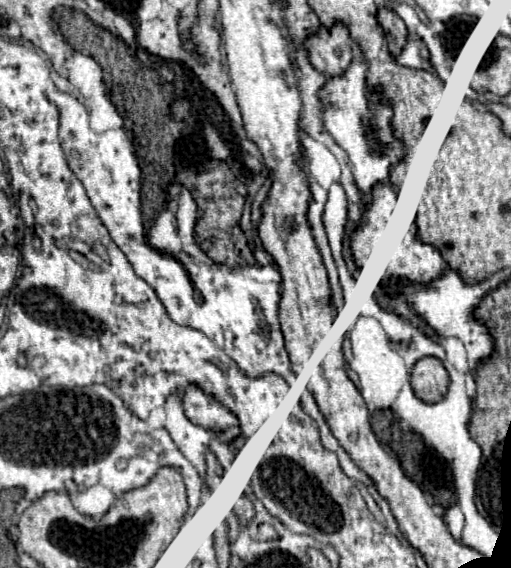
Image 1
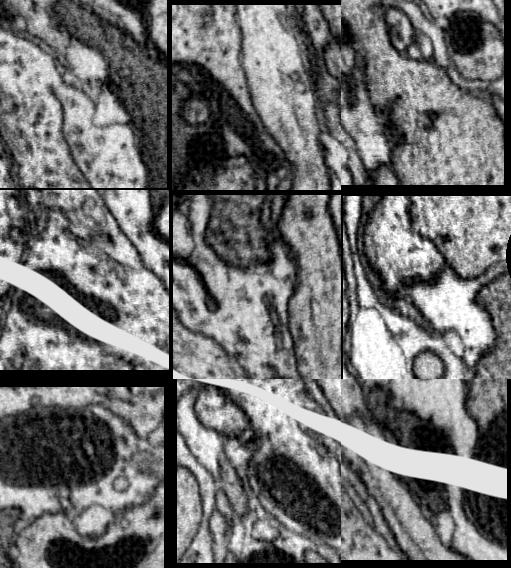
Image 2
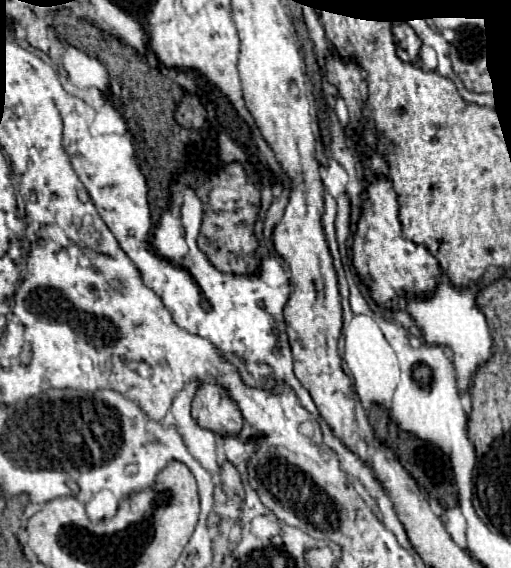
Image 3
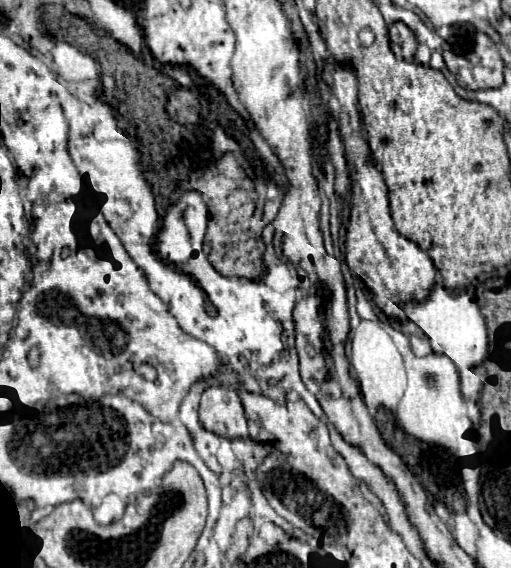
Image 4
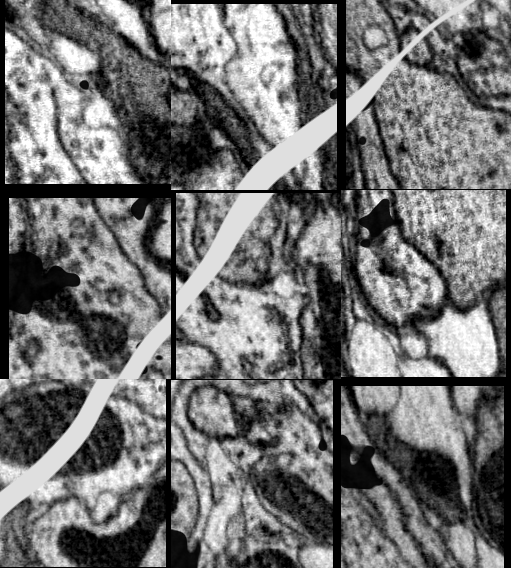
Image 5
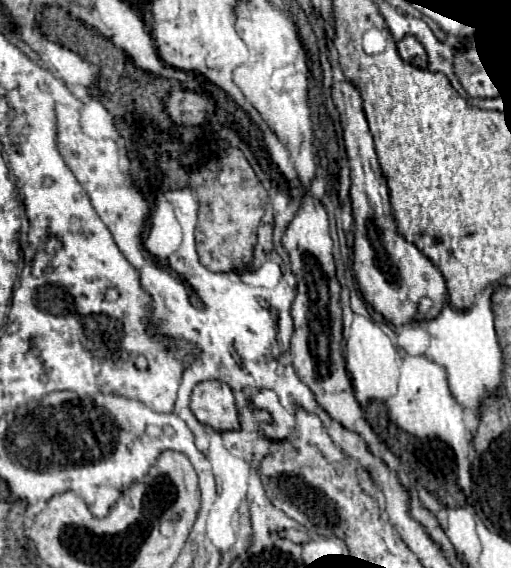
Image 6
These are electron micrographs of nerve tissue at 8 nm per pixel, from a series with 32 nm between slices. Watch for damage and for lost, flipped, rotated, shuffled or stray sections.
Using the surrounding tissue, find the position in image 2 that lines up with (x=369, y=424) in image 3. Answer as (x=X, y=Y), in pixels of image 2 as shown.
(x=368, y=407)

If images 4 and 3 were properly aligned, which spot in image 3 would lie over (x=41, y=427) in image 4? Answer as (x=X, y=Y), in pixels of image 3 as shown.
(x=34, y=422)

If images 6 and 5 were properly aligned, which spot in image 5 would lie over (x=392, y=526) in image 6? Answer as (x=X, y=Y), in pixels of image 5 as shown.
(x=392, y=539)

